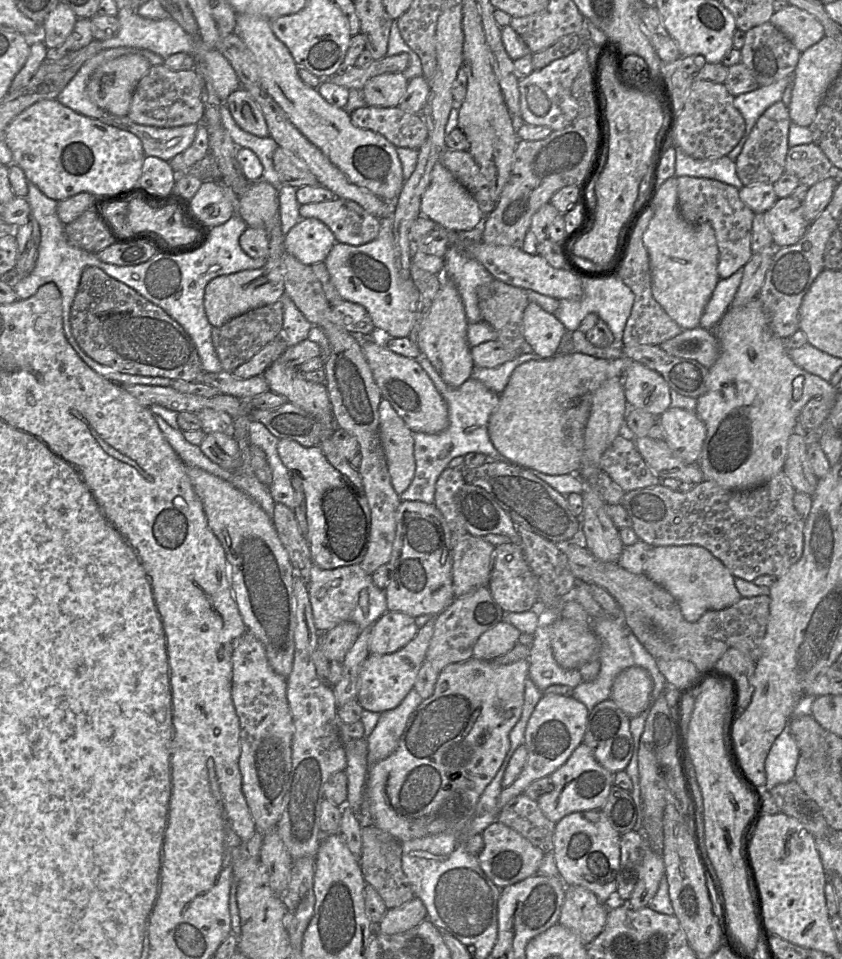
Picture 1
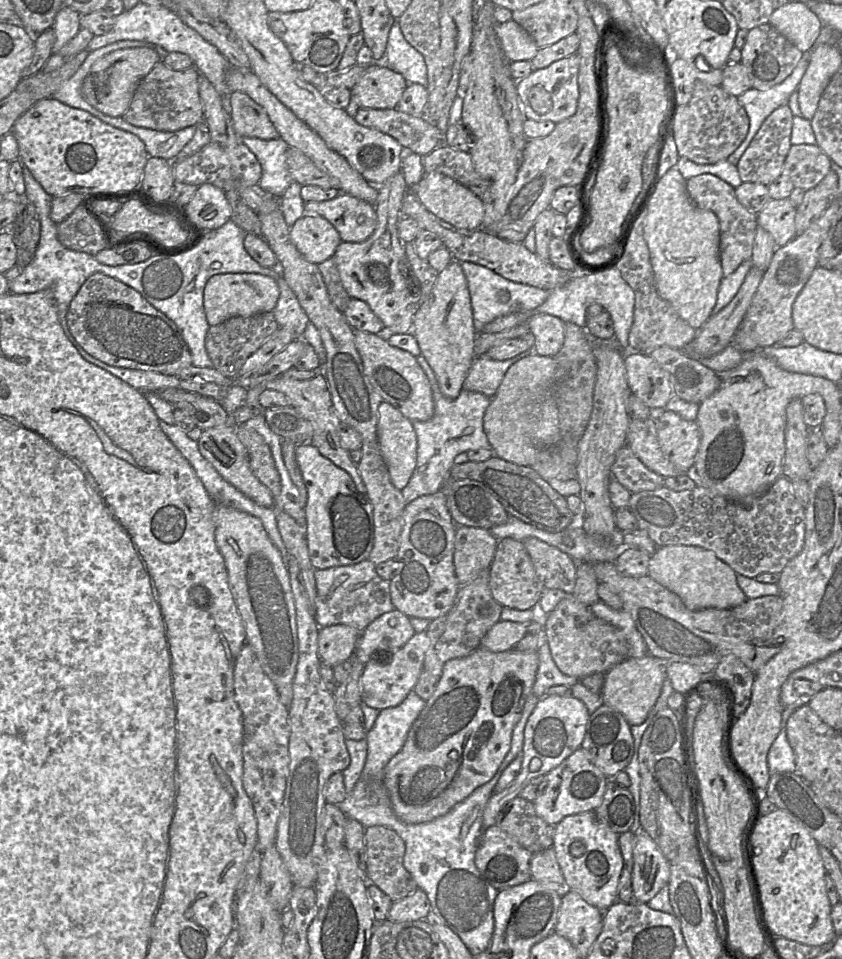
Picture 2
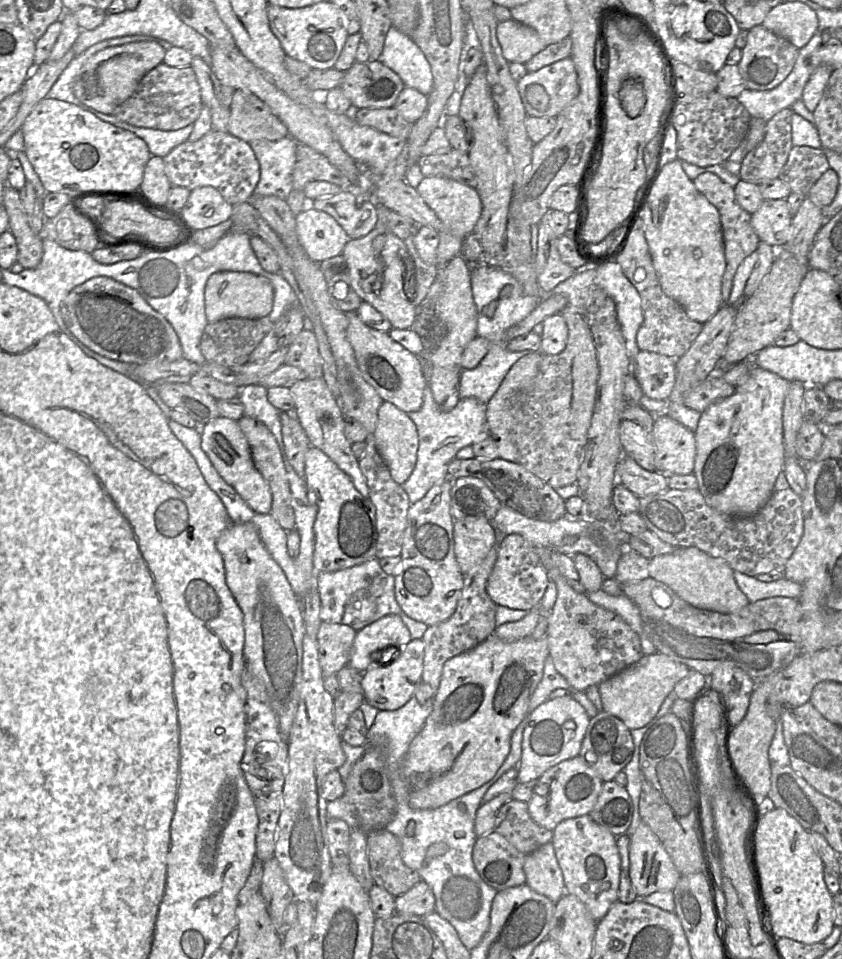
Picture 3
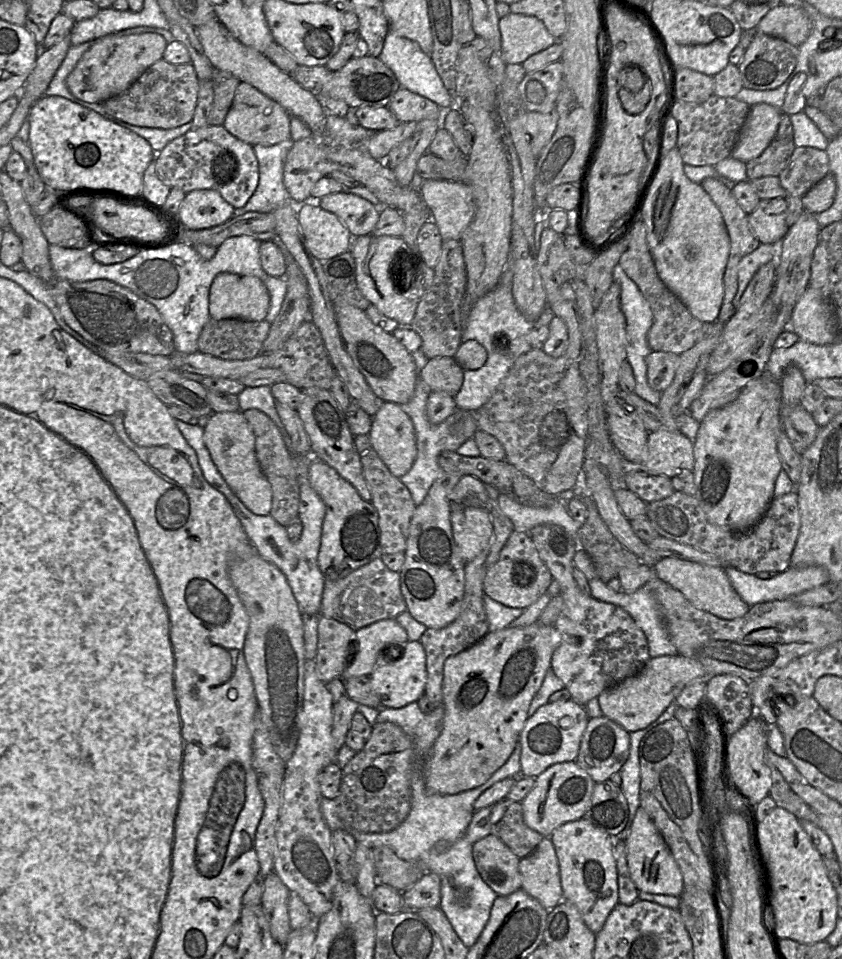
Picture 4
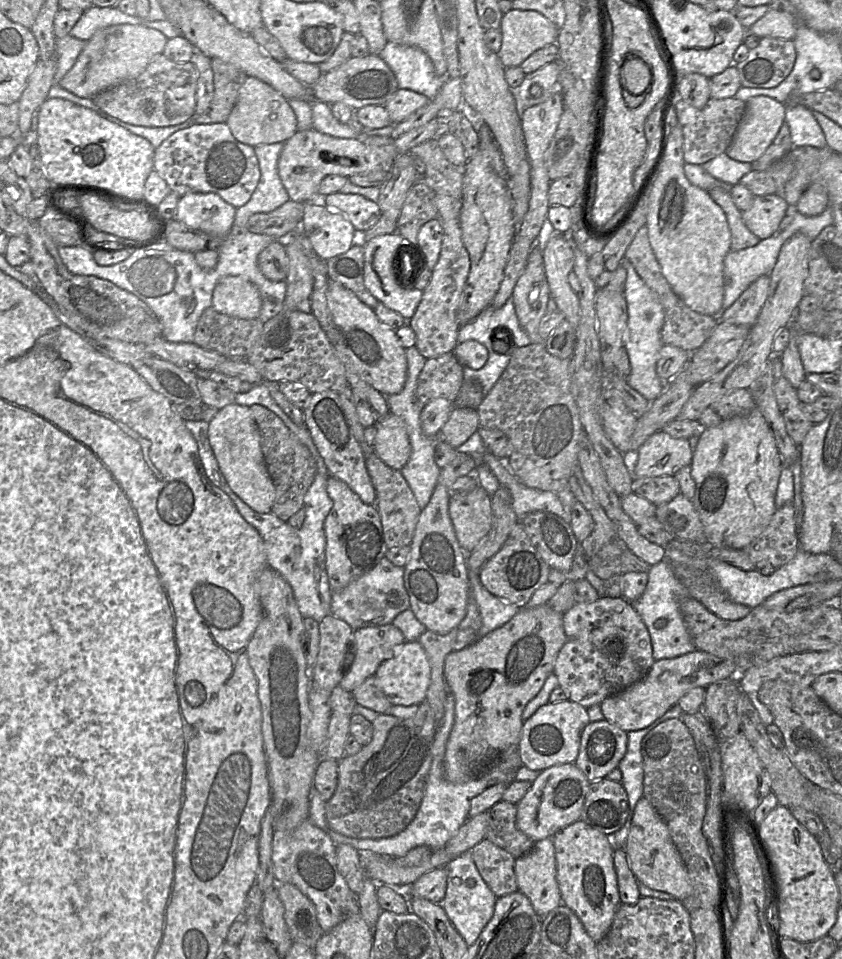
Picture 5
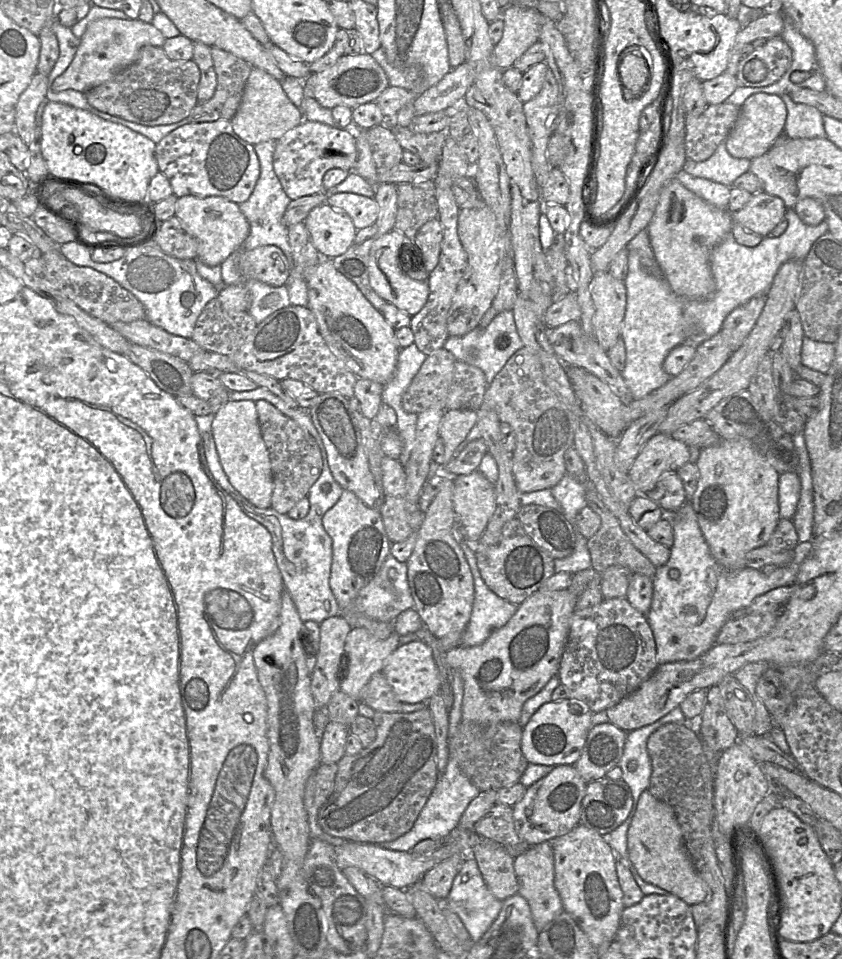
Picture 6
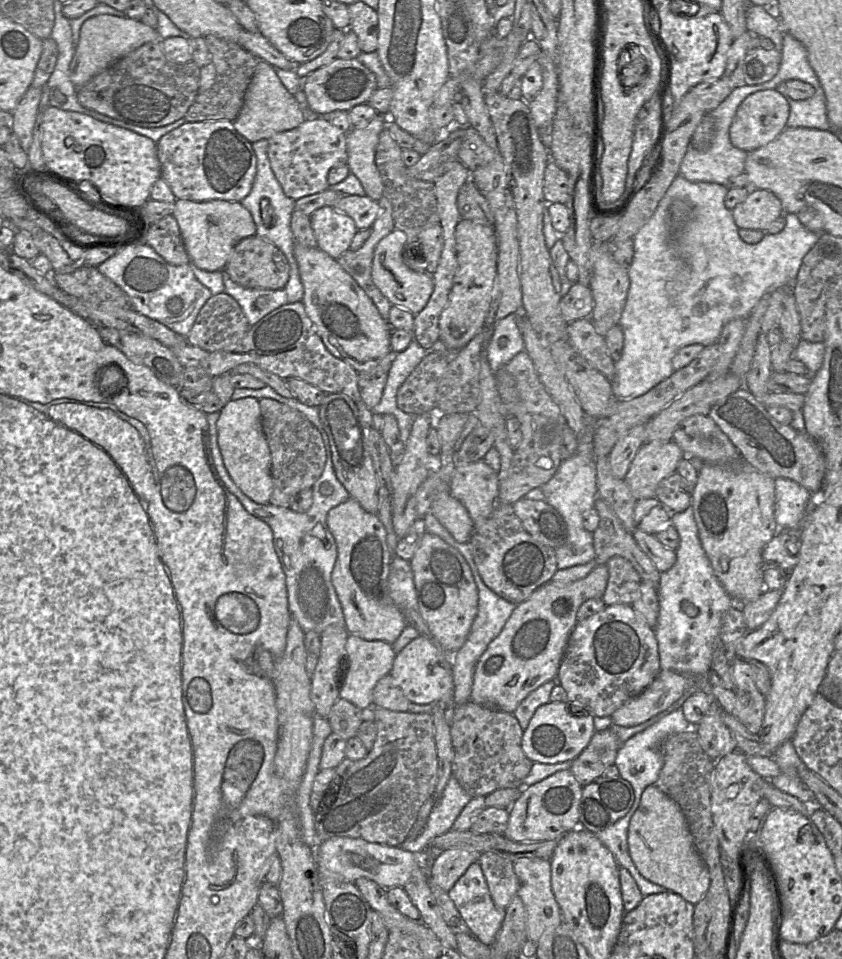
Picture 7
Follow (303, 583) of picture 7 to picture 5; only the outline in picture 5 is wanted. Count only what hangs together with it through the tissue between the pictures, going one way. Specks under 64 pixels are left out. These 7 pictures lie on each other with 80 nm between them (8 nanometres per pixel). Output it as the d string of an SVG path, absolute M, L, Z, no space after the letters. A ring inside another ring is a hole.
M264 383L256 384L246 393L236 394L235 403L244 406L262 405L274 412L289 428L289 430L309 449L317 466L317 473L305 497L303 509L305 519L301 528L294 528L288 522L279 519L274 513L258 513L246 505L229 487L223 476L218 461L209 443L209 423L206 421L185 421L198 444L199 456L204 471L210 481L221 489L233 502L240 515L260 534L266 550L267 565L286 579L290 584L296 599L299 611L304 618L312 618L320 622L324 617L331 615L332 591L326 570L326 537L324 522L332 509L333 501L327 493L327 481L330 477L328 468L319 454L309 430L306 426L296 425L278 406Z

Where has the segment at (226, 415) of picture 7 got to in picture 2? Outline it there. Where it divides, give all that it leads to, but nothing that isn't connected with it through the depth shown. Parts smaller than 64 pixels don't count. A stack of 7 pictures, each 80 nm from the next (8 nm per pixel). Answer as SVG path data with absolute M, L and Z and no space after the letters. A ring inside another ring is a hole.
M228 423L224 426L206 429L197 442L201 455L211 463L223 479L259 506L274 507L271 492L257 479L250 468L248 452L237 436L235 425Z

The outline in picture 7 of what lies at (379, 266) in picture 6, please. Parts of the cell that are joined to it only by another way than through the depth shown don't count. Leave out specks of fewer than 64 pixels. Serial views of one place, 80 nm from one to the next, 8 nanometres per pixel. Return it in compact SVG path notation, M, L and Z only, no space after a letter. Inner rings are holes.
M394 229L377 244L372 264L372 279L392 305L404 308L415 315L427 305L433 293L434 283L432 274L414 271L406 264L404 260L407 252L404 251L406 243L405 232Z

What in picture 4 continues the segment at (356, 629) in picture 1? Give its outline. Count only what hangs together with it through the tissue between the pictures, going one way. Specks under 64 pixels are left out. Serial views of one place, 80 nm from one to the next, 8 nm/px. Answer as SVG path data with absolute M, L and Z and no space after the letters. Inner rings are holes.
M320 615L315 664L323 683L341 678L354 649L355 632L347 624Z

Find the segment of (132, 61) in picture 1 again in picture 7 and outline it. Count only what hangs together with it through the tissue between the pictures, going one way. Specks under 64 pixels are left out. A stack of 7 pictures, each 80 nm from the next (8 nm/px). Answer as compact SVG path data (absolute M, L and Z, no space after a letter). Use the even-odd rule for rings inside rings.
M98 15L86 20L80 29L80 38L69 66L69 79L76 88L83 86L114 62L148 42L160 42L155 28L140 20L113 15Z

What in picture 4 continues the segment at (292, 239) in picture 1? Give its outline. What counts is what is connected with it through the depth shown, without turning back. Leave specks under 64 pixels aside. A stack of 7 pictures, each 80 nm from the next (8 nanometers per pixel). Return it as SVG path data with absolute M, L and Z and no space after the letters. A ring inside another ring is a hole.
M300 205L298 221L308 251L320 261L326 261L350 251L353 237L334 213L319 206Z

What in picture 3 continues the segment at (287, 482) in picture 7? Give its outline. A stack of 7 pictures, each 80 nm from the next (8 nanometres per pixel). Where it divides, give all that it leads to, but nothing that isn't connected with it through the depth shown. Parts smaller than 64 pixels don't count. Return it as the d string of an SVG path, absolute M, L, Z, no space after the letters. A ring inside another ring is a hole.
M244 415L237 422L248 440L251 448L252 459L256 469L261 473L271 489L272 516L287 532L295 530L295 513L292 507L290 484L284 460L275 436L264 423L256 419Z

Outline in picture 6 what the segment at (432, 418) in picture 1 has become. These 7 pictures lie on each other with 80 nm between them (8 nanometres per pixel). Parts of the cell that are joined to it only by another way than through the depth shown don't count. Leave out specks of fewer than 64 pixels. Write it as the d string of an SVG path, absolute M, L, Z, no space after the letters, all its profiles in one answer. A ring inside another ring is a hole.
M323 258L311 269L306 269L306 283L309 299L307 307L314 314L319 332L330 350L342 359L358 378L386 385L395 374L397 357L401 350L398 348L395 337L396 330L386 321L382 313L367 300L356 284L334 267L331 259Z

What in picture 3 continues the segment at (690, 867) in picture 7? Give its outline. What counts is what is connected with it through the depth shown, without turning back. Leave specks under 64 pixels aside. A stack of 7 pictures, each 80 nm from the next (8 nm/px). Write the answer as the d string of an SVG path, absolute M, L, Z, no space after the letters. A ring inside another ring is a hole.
M642 821L630 836L629 874L637 898L648 896L656 891L673 891L682 876L659 838Z

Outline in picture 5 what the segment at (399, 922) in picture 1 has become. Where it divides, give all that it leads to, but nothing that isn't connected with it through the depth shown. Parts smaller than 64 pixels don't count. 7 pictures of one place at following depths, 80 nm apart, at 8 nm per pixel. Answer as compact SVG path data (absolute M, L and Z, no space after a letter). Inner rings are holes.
M446 867L435 868L423 874L414 884L403 892L410 898L417 897L441 904L447 888Z

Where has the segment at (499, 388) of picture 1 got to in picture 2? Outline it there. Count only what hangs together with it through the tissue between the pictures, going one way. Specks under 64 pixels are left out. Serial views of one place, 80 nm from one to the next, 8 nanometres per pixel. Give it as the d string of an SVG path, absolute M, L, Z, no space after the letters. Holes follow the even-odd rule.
M534 348L507 360L494 360L487 355L476 357L470 367L463 389L479 392L492 398L499 388L507 370L520 359L534 354Z

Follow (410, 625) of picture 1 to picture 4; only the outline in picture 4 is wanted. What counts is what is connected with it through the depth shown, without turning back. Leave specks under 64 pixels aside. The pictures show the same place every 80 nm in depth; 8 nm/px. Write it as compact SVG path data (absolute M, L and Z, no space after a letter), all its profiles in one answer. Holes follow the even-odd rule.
M386 619L355 632L354 649L341 678L368 676L383 659L392 659L395 652L409 641L406 630L396 619Z

